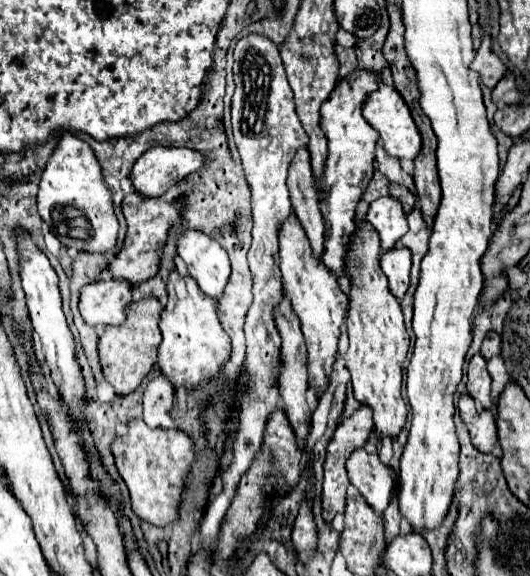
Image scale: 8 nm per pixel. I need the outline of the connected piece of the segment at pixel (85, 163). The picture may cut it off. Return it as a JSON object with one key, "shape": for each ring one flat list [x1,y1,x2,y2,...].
{"shape":[[71,132,63,134,41,174,37,206,43,222,63,246,101,254,115,248,119,222,113,212,111,192,103,182,101,166,91,146]]}

